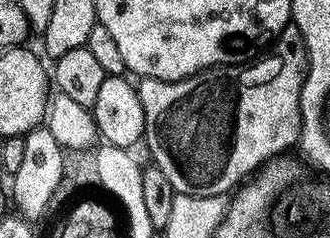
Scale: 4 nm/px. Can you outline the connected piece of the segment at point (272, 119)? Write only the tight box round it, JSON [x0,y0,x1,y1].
[139,22,309,198]

